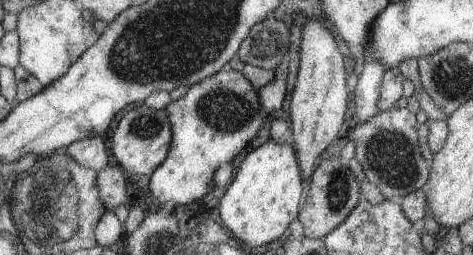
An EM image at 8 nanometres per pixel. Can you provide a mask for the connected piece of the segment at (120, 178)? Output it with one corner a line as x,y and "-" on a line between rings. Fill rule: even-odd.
107,166
98,171
98,187
103,204
107,210
115,210
118,206
128,204
126,192
126,173
122,168

